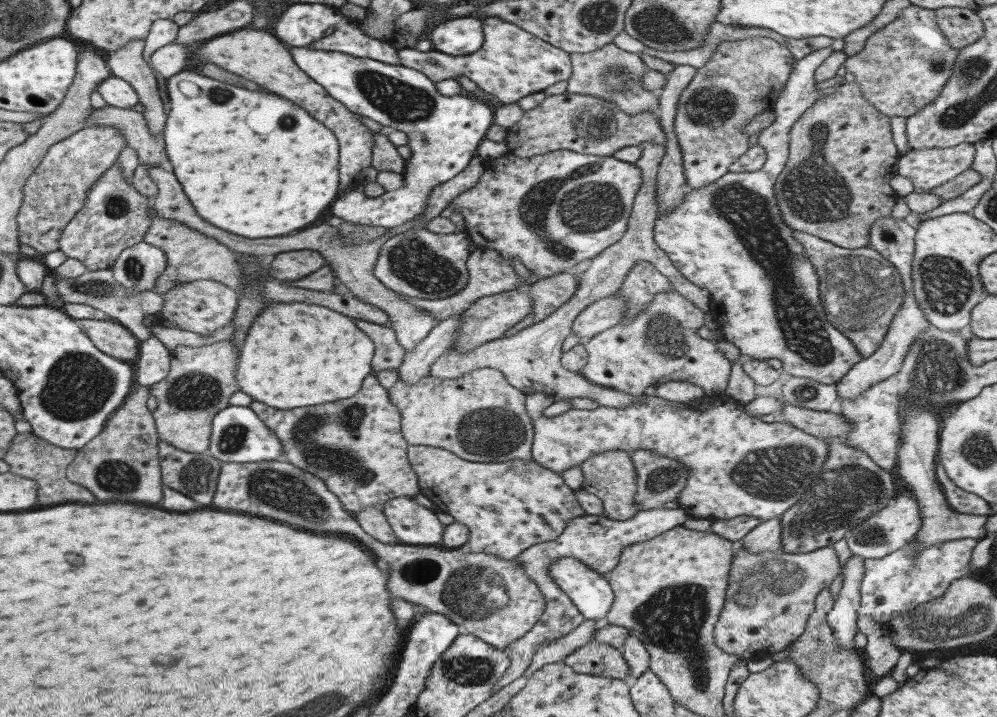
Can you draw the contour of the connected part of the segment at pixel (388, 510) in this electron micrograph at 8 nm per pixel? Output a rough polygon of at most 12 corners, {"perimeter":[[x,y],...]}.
{"perimeter":[[414,496],[380,509],[396,542],[440,546],[444,526]]}

